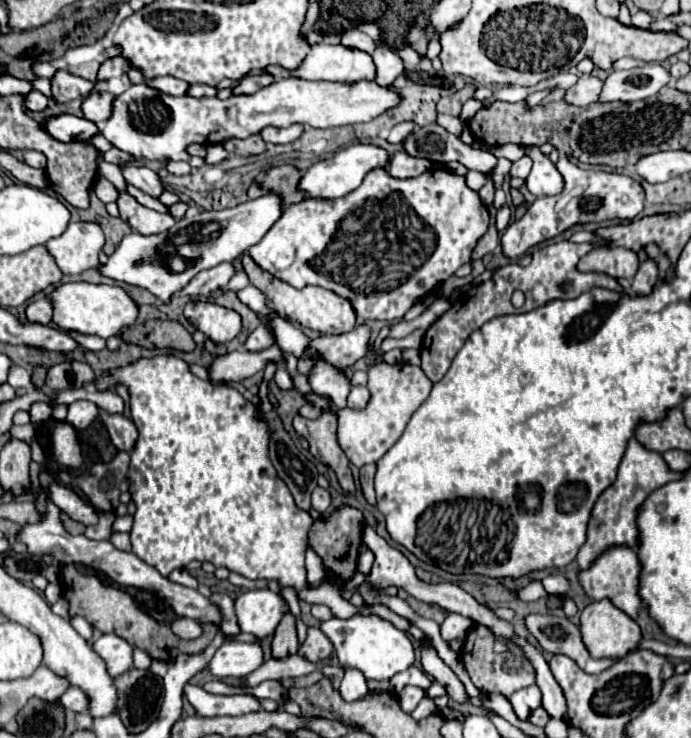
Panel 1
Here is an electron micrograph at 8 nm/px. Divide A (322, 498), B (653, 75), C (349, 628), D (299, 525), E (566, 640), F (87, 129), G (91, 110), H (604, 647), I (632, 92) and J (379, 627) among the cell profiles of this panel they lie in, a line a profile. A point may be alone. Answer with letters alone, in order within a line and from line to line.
A
B I
C J
D
E
F
G
H

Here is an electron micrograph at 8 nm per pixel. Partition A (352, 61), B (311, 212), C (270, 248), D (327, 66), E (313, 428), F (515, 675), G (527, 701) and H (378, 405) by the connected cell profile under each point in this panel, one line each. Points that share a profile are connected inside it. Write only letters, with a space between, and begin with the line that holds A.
A D
B C
E
F
G
H

